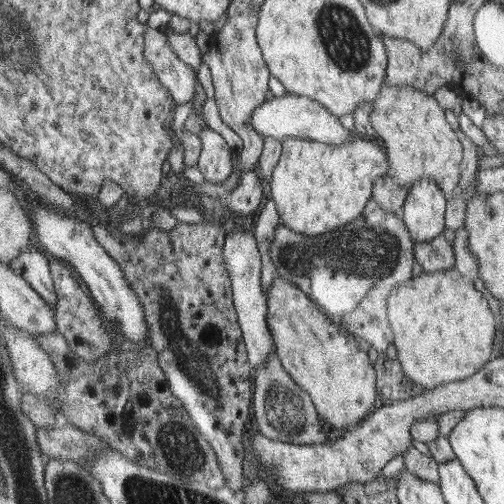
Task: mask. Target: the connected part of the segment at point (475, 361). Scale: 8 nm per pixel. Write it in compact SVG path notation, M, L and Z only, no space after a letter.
M454 268L423 272L402 282L387 298L387 320L394 331L393 344L409 390L433 390L437 386L472 377L492 356L496 334L494 314L474 290L474 280L464 280Z

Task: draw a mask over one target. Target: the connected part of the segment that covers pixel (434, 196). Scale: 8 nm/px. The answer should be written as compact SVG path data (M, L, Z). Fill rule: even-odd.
M424 178L410 188L404 201L401 216L407 222L408 231L414 242L430 242L444 230L444 192L440 186Z

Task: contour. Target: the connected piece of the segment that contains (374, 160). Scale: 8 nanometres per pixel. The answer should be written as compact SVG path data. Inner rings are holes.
M356 133L346 144L284 137L267 196L275 202L281 223L289 230L306 236L332 233L363 214L372 199L376 178L388 172L388 161L380 146Z

